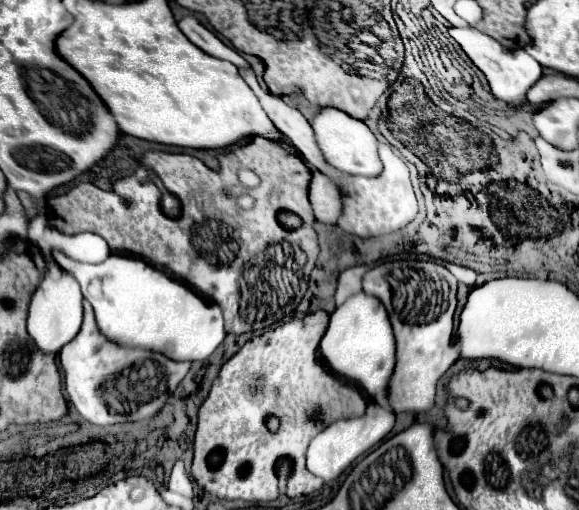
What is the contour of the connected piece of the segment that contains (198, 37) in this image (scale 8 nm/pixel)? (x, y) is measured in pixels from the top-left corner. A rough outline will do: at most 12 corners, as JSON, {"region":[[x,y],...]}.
{"region":[[194,16],[178,22],[184,36],[206,54],[238,68],[250,64],[206,30]]}

